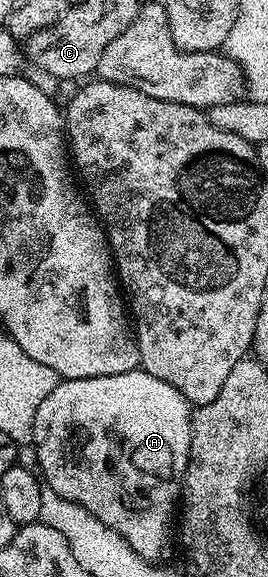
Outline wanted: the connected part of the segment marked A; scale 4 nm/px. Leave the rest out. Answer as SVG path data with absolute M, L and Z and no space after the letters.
M143 369L57 382L50 397L38 405L30 436L31 442L36 442L39 474L54 493L85 507L102 525L118 532L143 559L159 560L168 543L168 522L177 514L180 488L184 486L192 413L193 408L178 389Z

